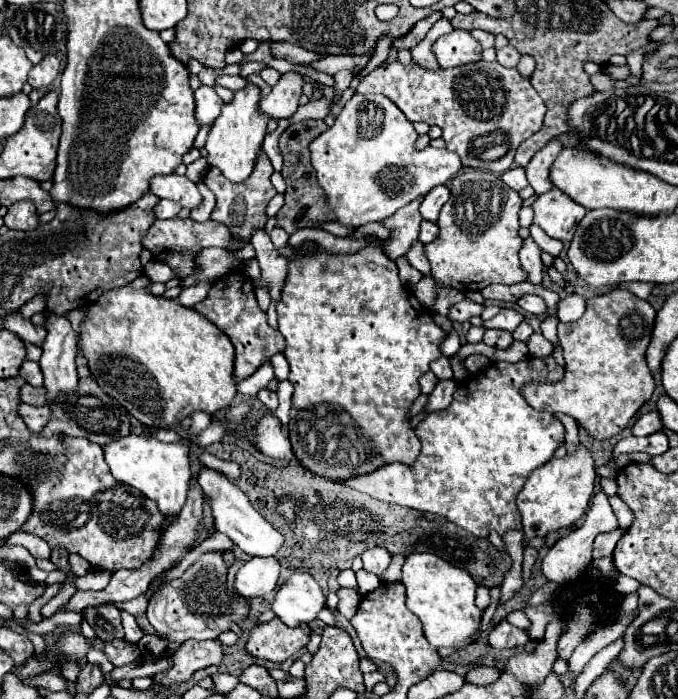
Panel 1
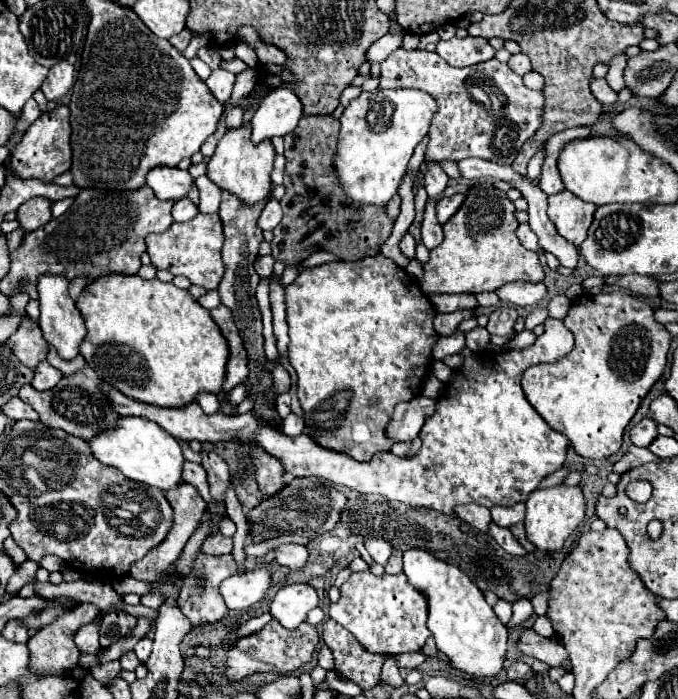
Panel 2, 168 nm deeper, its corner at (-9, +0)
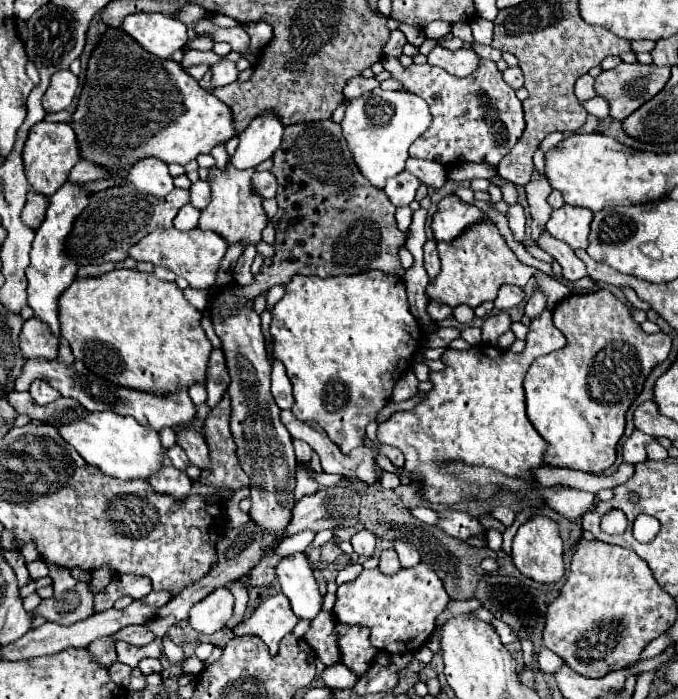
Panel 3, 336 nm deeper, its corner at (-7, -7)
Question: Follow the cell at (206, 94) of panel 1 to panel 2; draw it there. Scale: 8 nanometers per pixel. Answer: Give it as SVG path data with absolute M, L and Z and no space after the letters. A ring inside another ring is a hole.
M213 71L211 77L205 81L209 91L213 93L213 97L219 101L219 103L225 103L229 97L231 97L231 91L233 91L233 81L235 81L235 75L229 73L229 71Z

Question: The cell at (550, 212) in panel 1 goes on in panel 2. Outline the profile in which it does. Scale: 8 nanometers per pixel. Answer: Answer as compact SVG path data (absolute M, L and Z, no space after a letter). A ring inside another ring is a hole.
M561 191L549 197L549 219L553 221L557 231L575 247L585 241L595 209L597 207L593 203L581 201L569 191Z

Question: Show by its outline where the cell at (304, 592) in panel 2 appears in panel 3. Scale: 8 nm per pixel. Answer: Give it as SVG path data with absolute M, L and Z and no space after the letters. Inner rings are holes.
M275 594L261 602L255 612L243 620L239 626L233 628L235 636L259 636L271 652L277 650L279 640L293 632L295 624L299 618L293 614L287 596L285 594Z

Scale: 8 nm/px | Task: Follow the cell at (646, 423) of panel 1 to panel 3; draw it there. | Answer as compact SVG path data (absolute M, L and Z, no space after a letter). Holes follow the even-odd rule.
M635 430L623 444L623 462L627 464L639 464L643 460L647 460L647 452L645 452L645 444L651 442L653 438Z

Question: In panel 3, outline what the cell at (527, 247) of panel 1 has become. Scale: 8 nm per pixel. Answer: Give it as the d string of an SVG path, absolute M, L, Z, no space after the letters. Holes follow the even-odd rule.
M521 204L509 206L509 210L507 210L507 220L509 220L511 232L515 234L515 240L517 240L517 242L523 242L523 238L525 238L525 220L527 220L523 206L521 206Z

